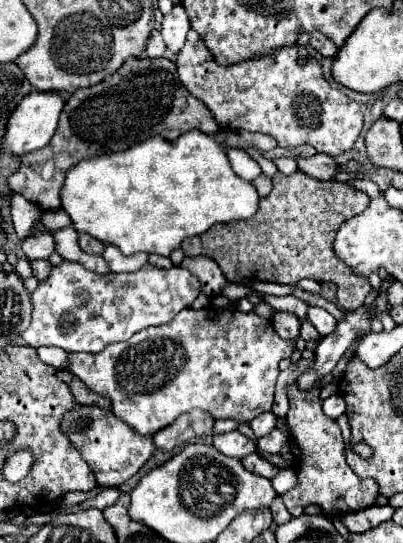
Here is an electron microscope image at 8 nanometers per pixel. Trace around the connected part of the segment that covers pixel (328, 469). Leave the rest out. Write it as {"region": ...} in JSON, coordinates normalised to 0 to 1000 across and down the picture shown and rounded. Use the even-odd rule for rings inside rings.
{"region":[[[722,707],[712,715],[712,729],[717,729],[712,785],[747,829],[747,847],[732,858],[742,873],[742,891],[737,899],[697,913],[722,950],[747,950],[762,928],[787,928],[801,936],[806,947],[826,947],[826,950],[841,950],[846,943],[861,943],[861,939],[896,939],[921,932],[935,917],[935,888],[906,884],[906,895],[896,895],[896,884],[886,880],[886,873],[861,858],[846,792],[831,781],[831,773],[801,762],[787,711],[757,722],[757,718],[742,718],[737,707]]]}

